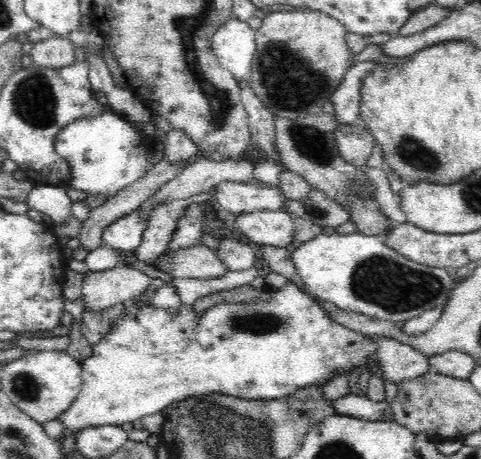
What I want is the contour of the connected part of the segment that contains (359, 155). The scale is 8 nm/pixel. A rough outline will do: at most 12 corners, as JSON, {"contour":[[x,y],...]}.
{"contour":[[345,123],[334,135],[338,153],[357,167],[377,143],[367,128]]}

